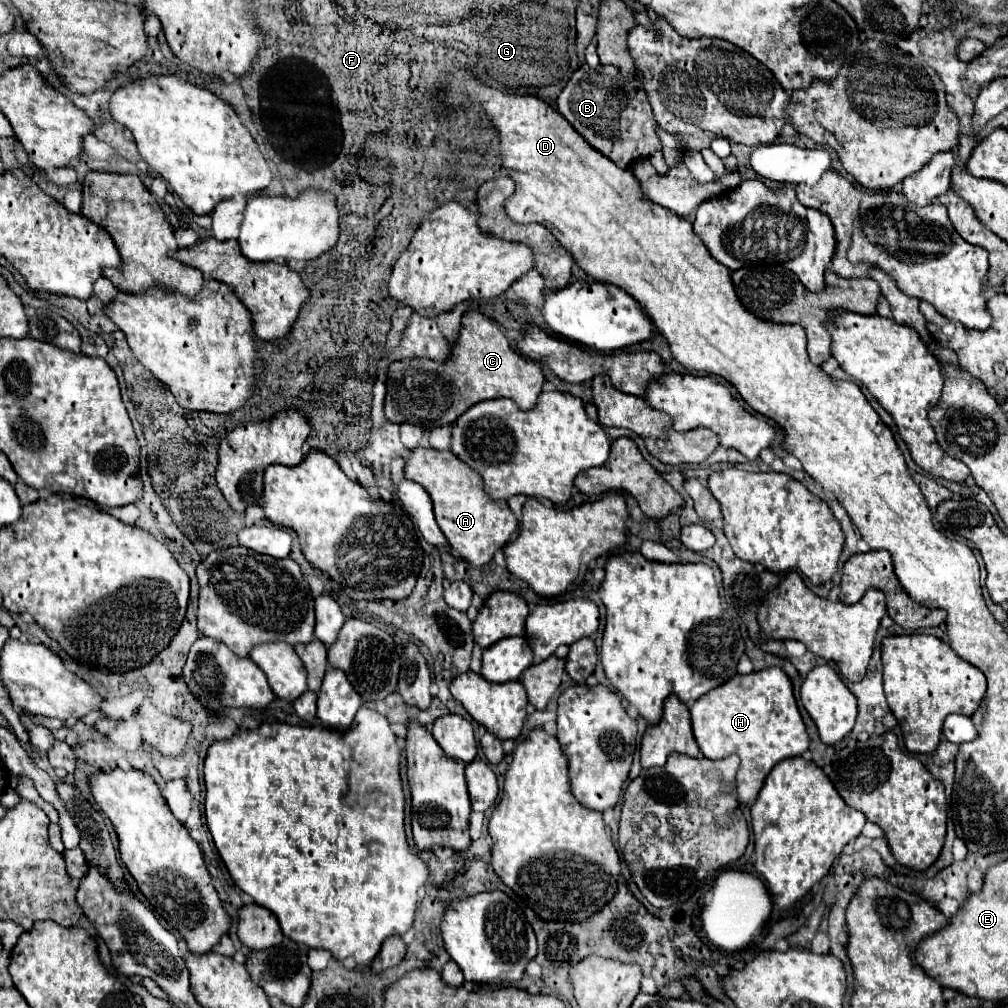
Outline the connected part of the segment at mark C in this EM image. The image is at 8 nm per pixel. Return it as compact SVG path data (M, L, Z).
M470 310L462 316L456 346L446 360L414 358L396 360L388 366L384 414L390 422L398 424L410 422L420 428L450 426L470 406L482 400L510 398L520 410L530 410L542 392L542 384L544 374L540 366L512 350L508 338L494 320Z

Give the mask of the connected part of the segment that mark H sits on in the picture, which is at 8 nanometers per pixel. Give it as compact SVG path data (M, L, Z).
M764 668L746 676L736 674L716 690L704 694L704 698L698 698L690 714L694 738L706 758L718 760L730 754L740 758L736 786L742 804L756 800L764 778L780 760L800 756L810 744L790 678L782 668Z

